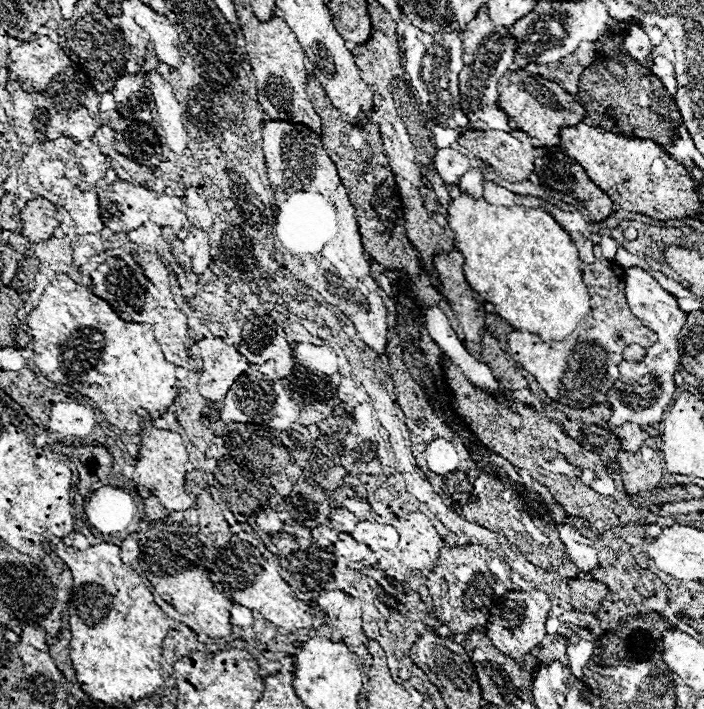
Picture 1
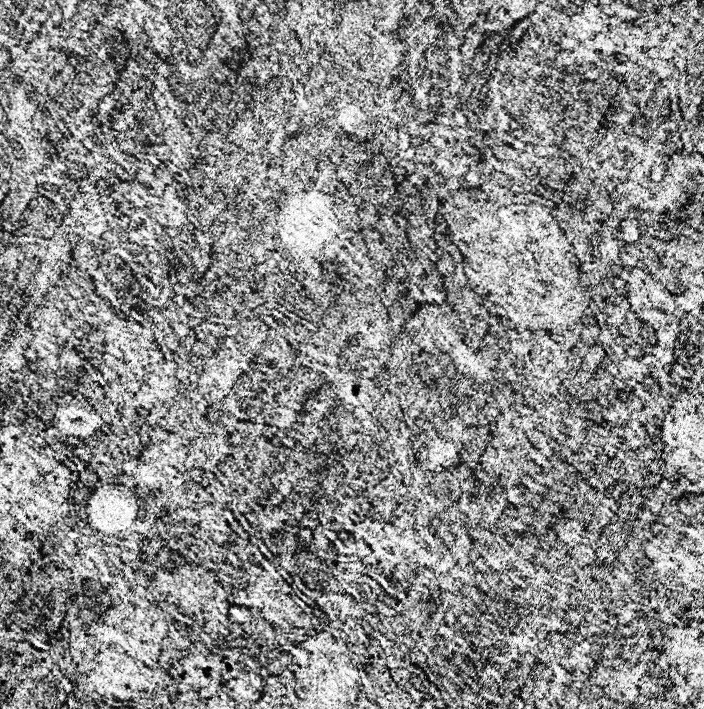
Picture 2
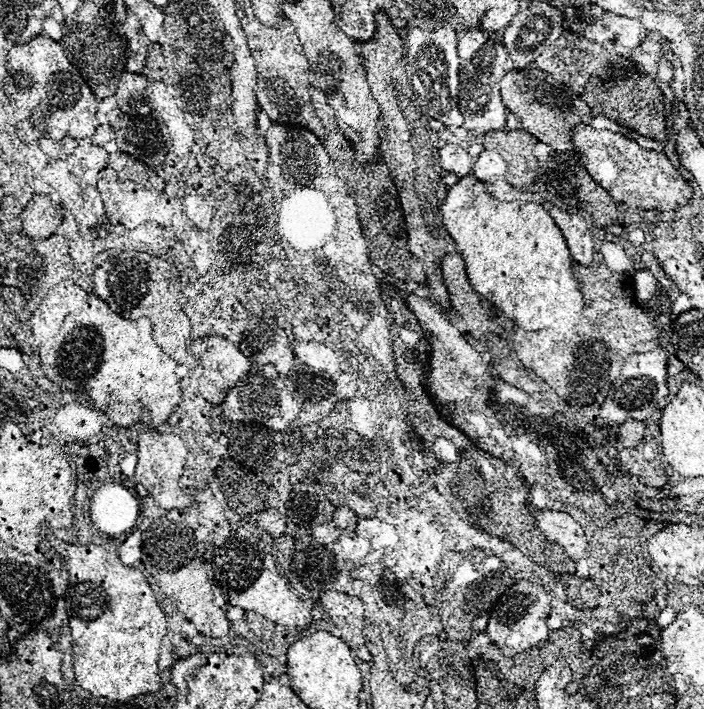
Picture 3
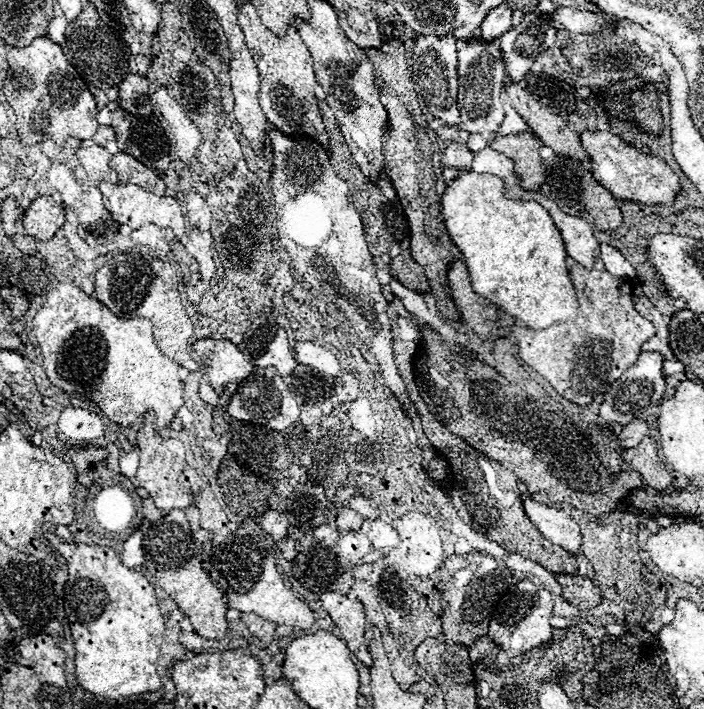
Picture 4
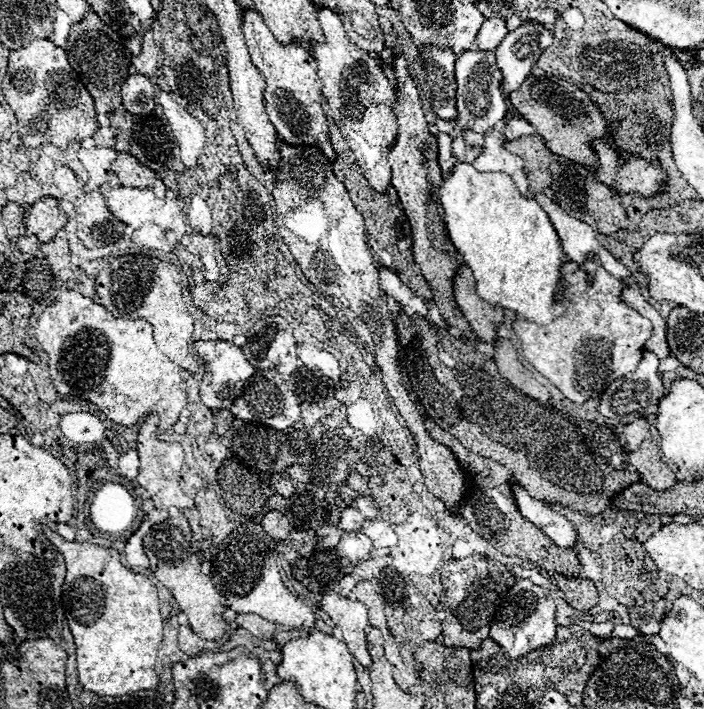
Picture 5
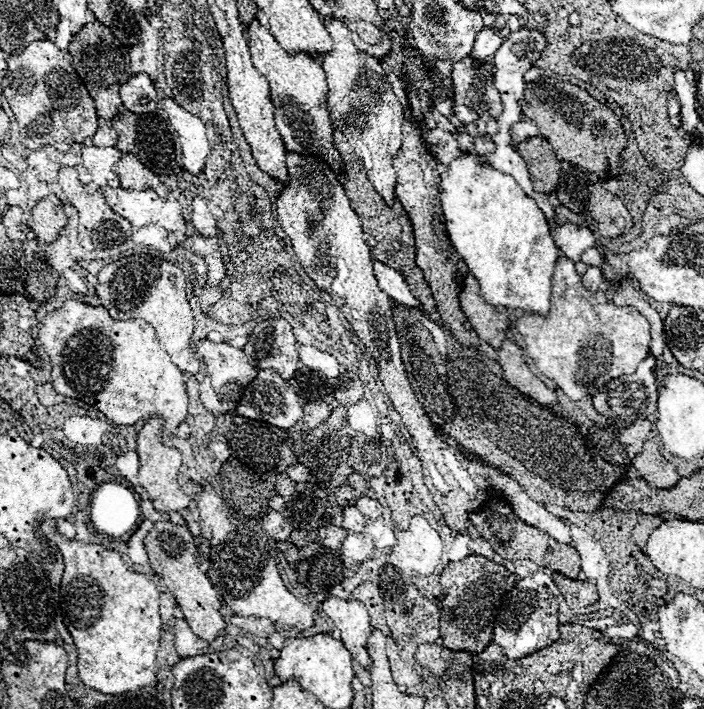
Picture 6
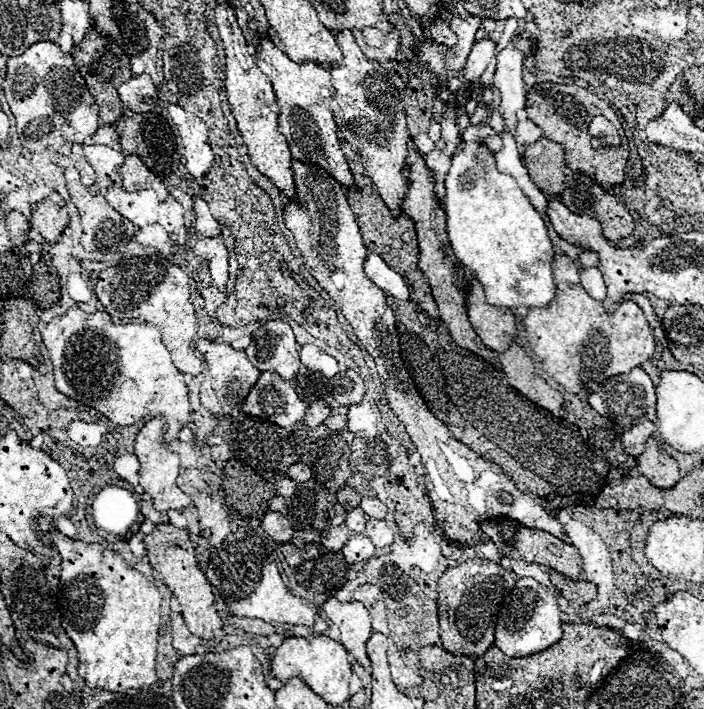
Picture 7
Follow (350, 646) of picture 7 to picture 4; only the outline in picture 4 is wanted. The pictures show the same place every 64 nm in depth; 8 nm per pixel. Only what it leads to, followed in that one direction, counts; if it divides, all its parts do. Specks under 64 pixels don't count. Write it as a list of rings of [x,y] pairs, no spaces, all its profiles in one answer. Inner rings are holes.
[[[324,592],[320,596],[324,610],[334,620],[334,624],[340,628],[342,638],[346,640],[350,652],[366,666],[370,666],[370,654],[364,644],[364,626],[366,626],[366,614],[364,606],[358,600],[350,600],[336,592]]]

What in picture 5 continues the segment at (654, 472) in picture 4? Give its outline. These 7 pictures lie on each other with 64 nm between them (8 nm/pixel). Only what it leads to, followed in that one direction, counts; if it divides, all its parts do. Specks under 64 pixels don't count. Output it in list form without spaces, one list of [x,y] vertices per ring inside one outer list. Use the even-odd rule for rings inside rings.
[[[646,438],[636,452],[628,452],[626,460],[636,468],[640,480],[654,490],[666,490],[676,484],[676,474],[664,462],[654,438]]]

